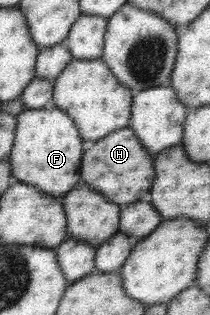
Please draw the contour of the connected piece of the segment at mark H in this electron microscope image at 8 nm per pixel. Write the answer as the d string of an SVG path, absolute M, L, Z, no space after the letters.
M125 126L85 146L80 174L83 177L81 183L91 185L91 189L103 194L106 201L125 207L133 201L139 201L141 193L150 190L156 176L154 156L140 144L135 133Z

